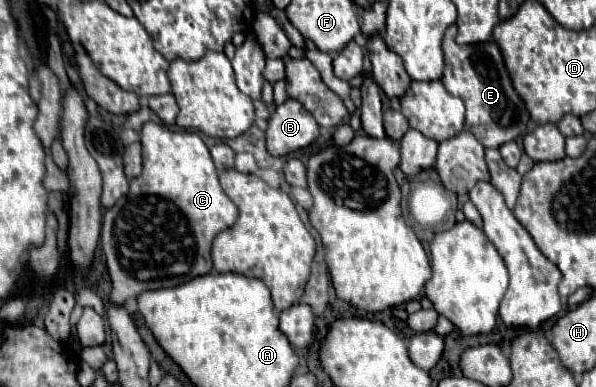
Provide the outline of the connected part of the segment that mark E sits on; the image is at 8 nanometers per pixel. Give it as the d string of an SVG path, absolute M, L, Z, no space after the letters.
M452 24L446 30L442 44L444 62L446 62L442 84L450 94L460 96L464 100L466 128L474 132L474 136L484 148L500 148L510 140L518 140L528 128L530 114L512 86L500 48L496 46L494 40L488 40L484 44L458 46L454 38L456 38L456 26Z

